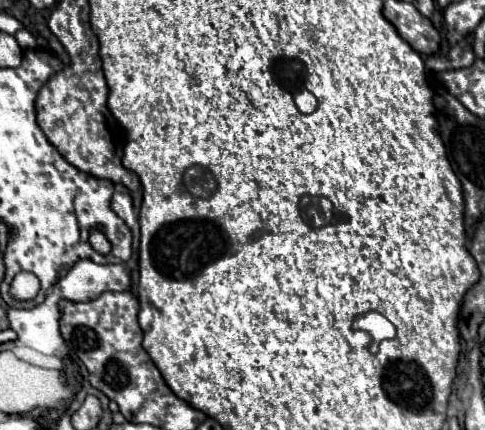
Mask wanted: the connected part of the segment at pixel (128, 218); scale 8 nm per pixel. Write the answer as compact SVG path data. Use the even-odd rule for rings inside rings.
M122 184L116 186L116 192L114 192L114 198L112 198L112 210L130 226L130 230L133 234L132 243L140 243L140 224L134 210L132 210L132 198L130 198L130 192L128 188L124 188Z

